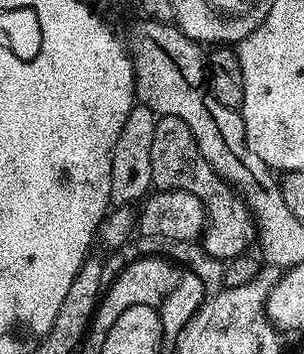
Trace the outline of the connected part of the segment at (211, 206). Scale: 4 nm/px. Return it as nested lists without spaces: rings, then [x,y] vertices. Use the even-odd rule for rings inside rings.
[[[160,115],[156,118],[153,129],[153,177],[152,184],[160,191],[184,191],[193,193],[197,201],[207,211],[208,224],[219,231],[235,231],[235,239],[207,239],[202,240],[202,247],[218,261],[235,259],[242,251],[247,251],[257,239],[255,220],[251,217],[251,210],[247,208],[231,184],[224,181],[221,176],[201,157],[197,149],[197,141],[193,133],[189,133],[189,125],[178,117]]]

